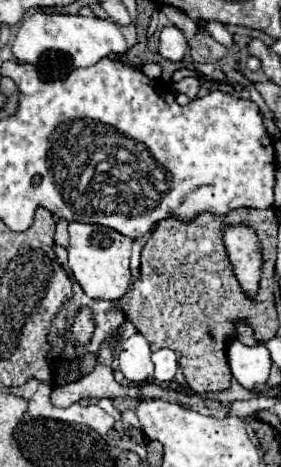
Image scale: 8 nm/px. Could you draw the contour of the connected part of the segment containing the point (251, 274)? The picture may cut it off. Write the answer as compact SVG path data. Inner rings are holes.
M235 225L221 229L225 251L233 267L233 275L239 281L245 297L253 299L261 281L263 267L263 247L253 228L246 225Z

